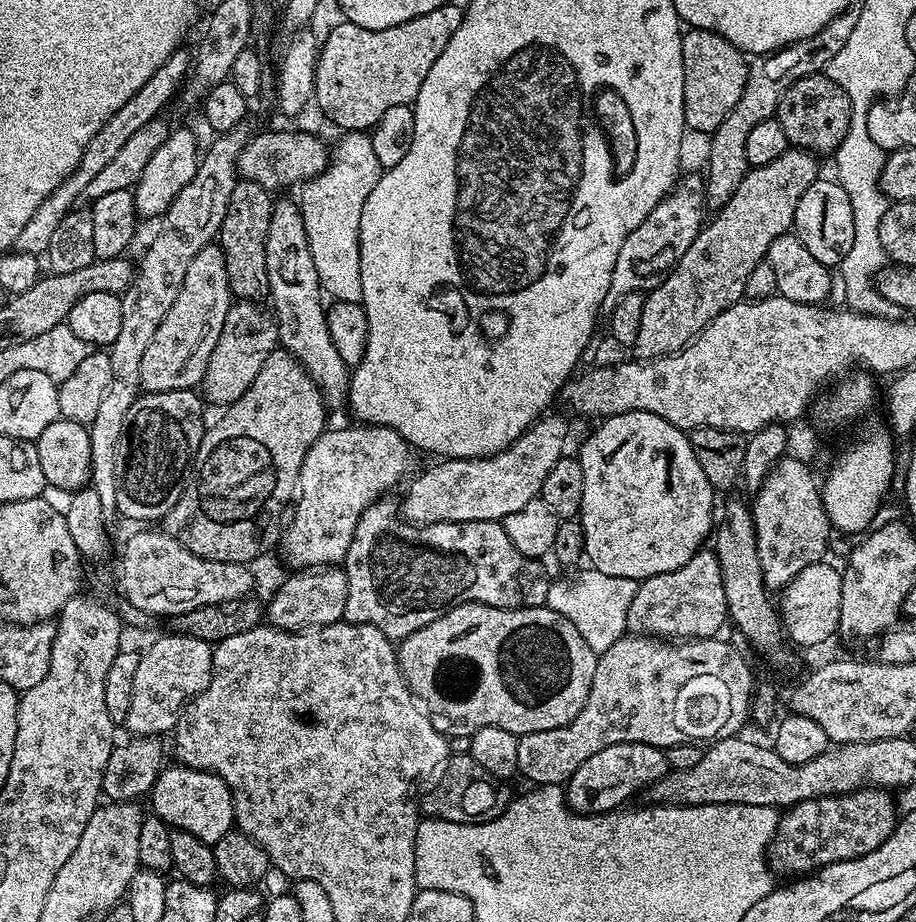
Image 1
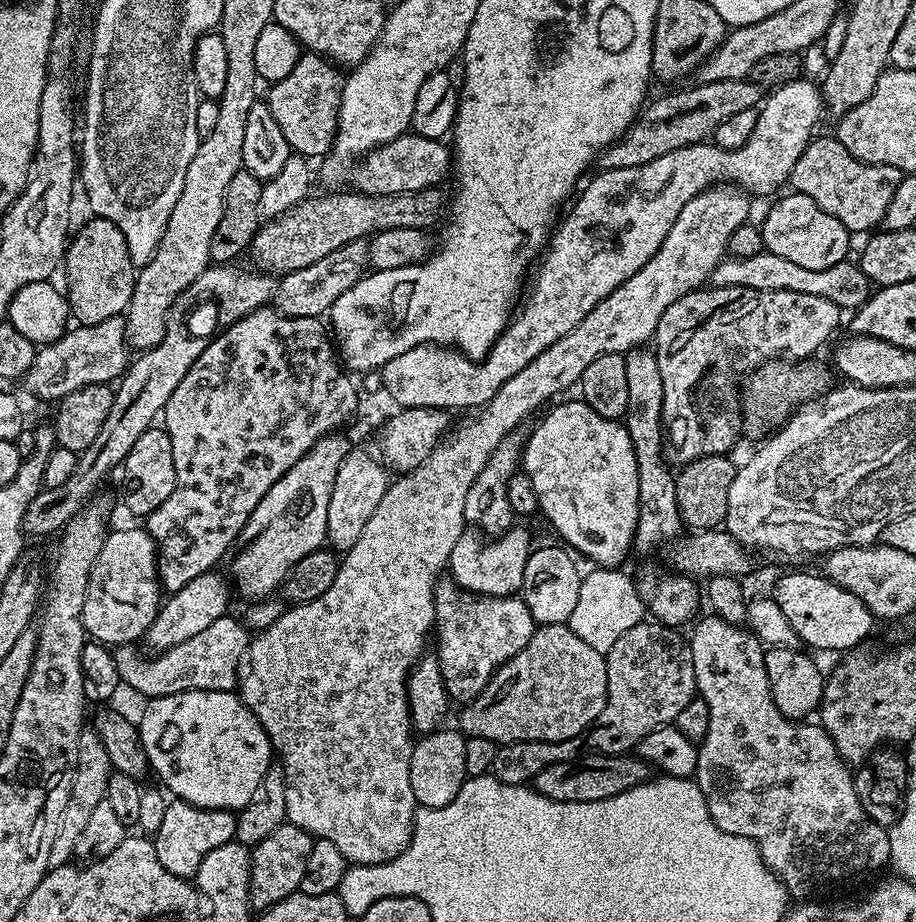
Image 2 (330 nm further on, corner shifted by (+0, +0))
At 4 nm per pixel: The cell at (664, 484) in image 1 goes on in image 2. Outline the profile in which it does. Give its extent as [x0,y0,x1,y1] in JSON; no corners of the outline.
[522,398,640,568]

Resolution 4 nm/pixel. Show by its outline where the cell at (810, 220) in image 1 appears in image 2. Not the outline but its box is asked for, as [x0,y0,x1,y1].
[759,190,850,270]

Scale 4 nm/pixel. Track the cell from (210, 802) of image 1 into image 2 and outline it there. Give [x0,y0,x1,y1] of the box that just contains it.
[138,690,273,814]

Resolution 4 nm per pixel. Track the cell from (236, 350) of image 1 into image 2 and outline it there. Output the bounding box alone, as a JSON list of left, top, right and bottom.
[275,239,368,317]

